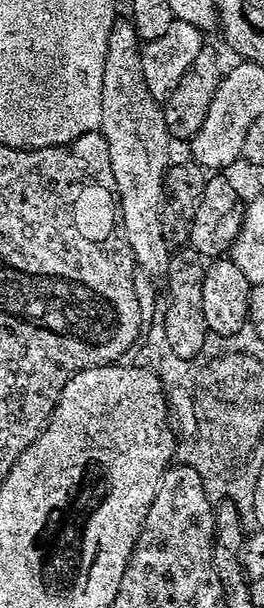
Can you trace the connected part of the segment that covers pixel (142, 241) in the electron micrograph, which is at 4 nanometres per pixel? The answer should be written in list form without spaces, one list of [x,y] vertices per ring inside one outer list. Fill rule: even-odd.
[[[116,22],[111,27],[109,42],[105,50],[105,74],[101,78],[101,122],[100,129],[109,142],[109,162],[115,179],[115,190],[119,198],[119,210],[123,214],[123,233],[129,238],[129,246],[135,255],[135,263],[146,275],[158,278],[171,264],[167,253],[167,240],[163,237],[163,212],[165,216],[165,193],[163,182],[169,167],[167,143],[173,137],[167,133],[160,101],[151,96],[141,70],[141,37],[136,25],[131,22]]]

